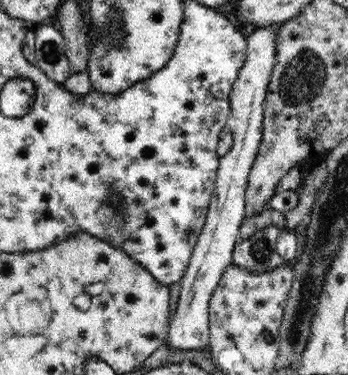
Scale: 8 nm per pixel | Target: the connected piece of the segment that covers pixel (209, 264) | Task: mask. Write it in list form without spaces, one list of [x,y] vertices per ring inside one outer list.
[[[278,24],[257,27],[246,37],[246,58],[229,91],[229,119],[225,126],[233,132],[233,147],[220,158],[215,188],[210,199],[201,235],[192,253],[185,275],[180,281],[181,295],[170,322],[166,344],[175,351],[207,350],[210,345],[209,302],[227,267],[233,263],[233,252],[239,242],[240,227],[245,216],[245,191],[248,175],[256,158],[264,130],[264,103],[270,75],[276,62]]]

